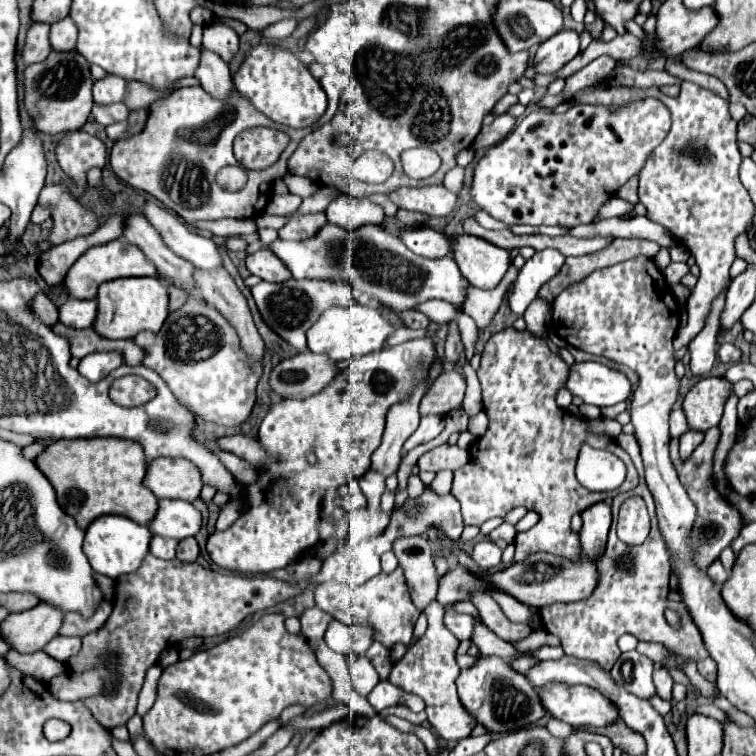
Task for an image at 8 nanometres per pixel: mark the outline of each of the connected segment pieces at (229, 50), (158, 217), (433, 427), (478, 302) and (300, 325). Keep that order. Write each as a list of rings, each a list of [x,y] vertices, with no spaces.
[[[218,20],[218,22],[204,28],[202,46],[214,50],[216,54],[220,54],[226,64],[232,64],[234,56],[238,54],[240,40],[238,40],[238,34],[234,32],[234,28],[226,26],[224,22]]]
[[[146,202],[142,214],[162,234],[166,246],[180,258],[192,262],[200,270],[216,270],[222,266],[222,256],[216,242],[212,238],[194,234],[190,226],[174,212],[168,212],[154,202]]]
[[[426,416],[426,418],[422,418],[418,430],[404,442],[402,452],[408,452],[408,450],[412,450],[412,448],[416,448],[416,446],[420,446],[420,444],[436,438],[442,430],[444,430],[442,416]]]
[[[510,266],[507,273],[502,279],[502,282],[492,288],[492,290],[480,290],[480,288],[468,288],[468,304],[464,304],[464,312],[468,316],[472,316],[472,320],[476,322],[478,330],[484,330],[490,326],[494,314],[498,312],[500,304],[502,304],[502,298],[504,298],[504,292],[508,288],[508,284],[512,284],[516,281],[519,270],[516,270],[515,266]]]
[[[286,280],[282,284],[260,282],[252,288],[252,296],[256,300],[258,312],[262,320],[282,336],[288,344],[292,344],[298,352],[306,350],[306,330],[318,320],[318,316],[332,306],[352,306],[354,296],[348,284],[344,282],[326,282],[326,280]]]

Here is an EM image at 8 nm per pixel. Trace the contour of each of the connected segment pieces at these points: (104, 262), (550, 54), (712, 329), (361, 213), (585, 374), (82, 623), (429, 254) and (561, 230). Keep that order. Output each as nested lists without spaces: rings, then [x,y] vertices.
[[[124,238],[112,240],[108,244],[100,244],[100,246],[92,246],[88,248],[68,270],[66,278],[64,278],[64,286],[70,292],[72,298],[78,300],[94,300],[98,294],[98,286],[102,282],[108,280],[116,280],[116,278],[126,278],[126,276],[156,276],[156,268],[150,260],[146,260],[144,252],[136,246],[126,242]]]
[[[560,30],[556,36],[540,44],[534,56],[534,70],[538,74],[560,72],[580,52],[580,38],[574,30]]]
[[[726,288],[724,292],[720,292],[720,296],[716,296],[716,300],[712,300],[712,308],[708,312],[708,320],[704,322],[704,328],[698,332],[698,336],[688,344],[688,350],[690,350],[690,370],[692,374],[696,376],[706,376],[714,362],[716,362],[716,346],[718,346],[718,328],[720,328],[720,312],[724,310],[724,294],[726,294]]]
[[[338,196],[326,208],[326,216],[328,222],[338,224],[352,232],[362,224],[380,224],[384,220],[384,210],[380,204],[372,202],[370,198]]]
[[[574,362],[564,388],[572,396],[582,398],[584,404],[594,404],[600,408],[626,402],[632,394],[632,386],[622,372],[606,368],[598,362]]]
[[[102,600],[96,606],[96,612],[90,618],[80,616],[80,612],[66,612],[64,616],[64,626],[60,628],[60,634],[64,636],[86,636],[90,632],[96,632],[110,616],[112,612],[112,604],[108,600]]]
[[[420,228],[416,232],[402,230],[400,240],[404,242],[404,246],[408,246],[408,250],[424,258],[444,258],[450,252],[448,238],[432,228]]]
[[[508,226],[514,234],[550,234],[550,236],[564,236],[570,232],[570,228],[564,226]]]

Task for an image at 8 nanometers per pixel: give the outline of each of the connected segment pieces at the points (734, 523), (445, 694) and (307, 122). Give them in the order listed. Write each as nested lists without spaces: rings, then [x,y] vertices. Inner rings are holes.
[[[711,428],[705,432],[704,441],[692,453],[688,460],[680,460],[678,456],[678,440],[670,440],[670,458],[674,462],[674,466],[682,466],[684,470],[684,488],[690,496],[690,500],[696,504],[698,508],[698,518],[694,522],[694,530],[692,530],[692,546],[696,548],[694,554],[694,562],[700,568],[710,566],[718,554],[728,548],[732,544],[732,540],[740,534],[742,526],[744,526],[744,518],[740,516],[740,512],[716,490],[716,486],[712,484],[712,466],[714,466],[714,450],[718,446],[720,440],[720,428]]]
[[[432,600],[424,610],[424,614],[428,618],[426,634],[408,646],[406,654],[392,666],[388,680],[398,688],[404,688],[404,692],[416,694],[426,702],[428,722],[432,724],[434,732],[442,740],[462,740],[470,736],[472,728],[476,726],[476,720],[468,712],[464,712],[456,694],[455,680],[460,673],[460,668],[454,660],[454,652],[458,648],[458,640],[442,624],[442,616],[444,616],[442,604]]]
[[[262,44],[252,48],[232,80],[236,88],[244,96],[248,96],[248,100],[262,114],[284,126],[292,126],[292,128],[312,126],[326,112],[328,106],[328,98],[322,86],[310,76],[310,72],[296,58],[296,54],[282,46]]]

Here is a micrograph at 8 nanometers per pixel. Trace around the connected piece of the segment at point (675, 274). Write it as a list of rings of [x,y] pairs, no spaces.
[[[671,262],[663,272],[664,279],[670,287],[680,283],[687,273],[689,273],[689,266],[683,262]]]

